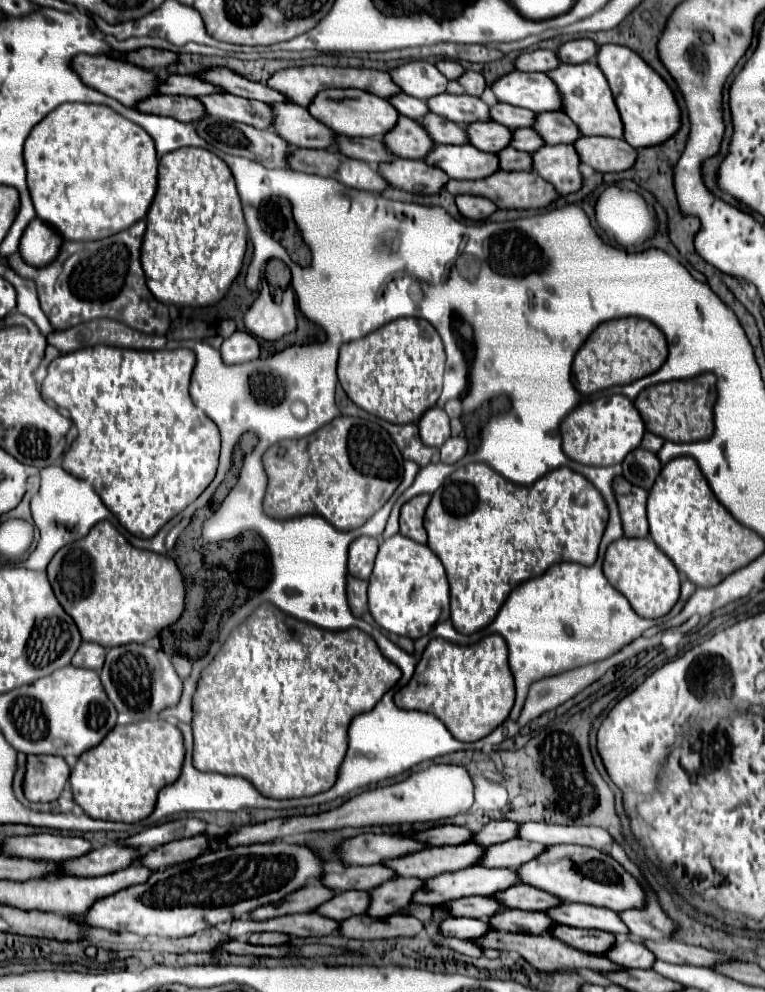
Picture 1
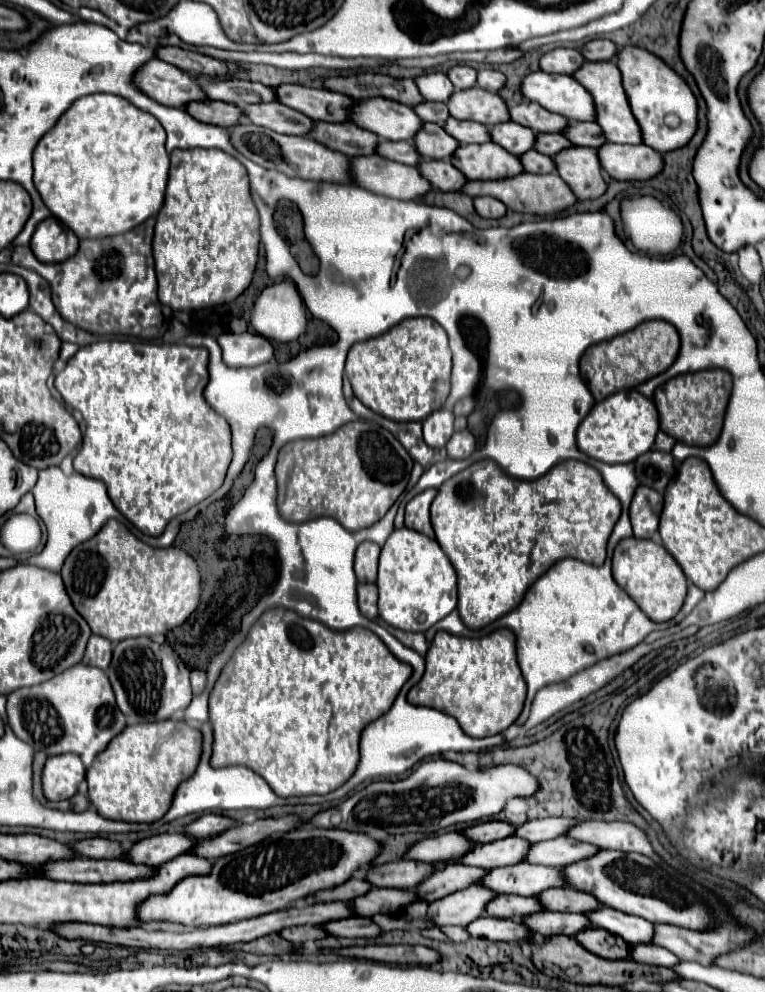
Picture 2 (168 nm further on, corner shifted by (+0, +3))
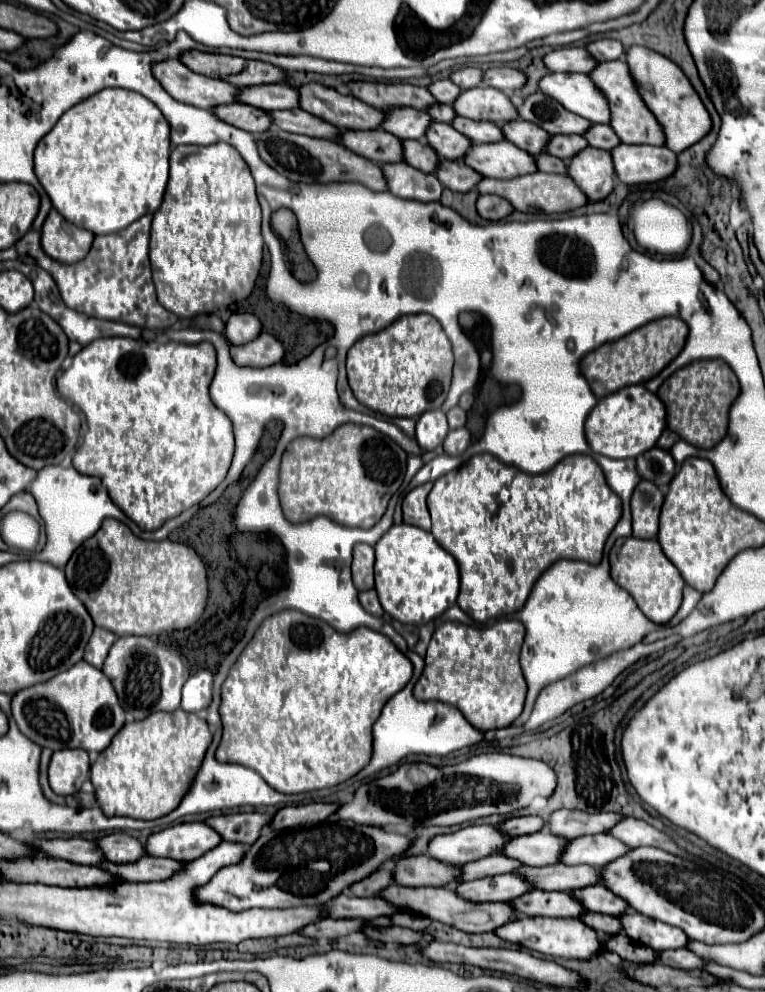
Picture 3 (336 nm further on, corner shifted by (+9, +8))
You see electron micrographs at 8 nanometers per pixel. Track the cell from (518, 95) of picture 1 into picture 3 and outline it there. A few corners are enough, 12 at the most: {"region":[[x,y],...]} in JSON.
{"region":[[547,73],[539,91],[591,123],[605,97],[583,73]]}

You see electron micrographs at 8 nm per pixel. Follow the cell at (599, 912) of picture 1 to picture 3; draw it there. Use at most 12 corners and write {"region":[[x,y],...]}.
{"region":[[633,909],[617,919],[629,939],[655,951],[685,947],[681,929]]}

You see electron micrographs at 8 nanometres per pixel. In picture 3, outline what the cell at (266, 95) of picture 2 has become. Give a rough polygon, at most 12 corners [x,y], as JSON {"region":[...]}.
{"region":[[283,83],[241,87],[237,101],[263,109],[299,107]]}

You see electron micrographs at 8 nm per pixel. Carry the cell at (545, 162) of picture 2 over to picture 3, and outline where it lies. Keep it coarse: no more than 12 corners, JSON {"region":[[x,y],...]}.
{"region":[[545,151],[535,155],[543,173],[567,173],[567,163]]}

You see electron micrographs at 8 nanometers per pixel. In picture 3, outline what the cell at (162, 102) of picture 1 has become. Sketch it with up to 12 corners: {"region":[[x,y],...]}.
{"region":[[243,103],[211,109],[221,121],[249,133],[271,125],[263,109]]}

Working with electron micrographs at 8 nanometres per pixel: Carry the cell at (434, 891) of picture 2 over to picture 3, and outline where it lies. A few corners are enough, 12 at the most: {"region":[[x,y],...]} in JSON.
{"region":[[503,855],[461,865],[461,881],[511,873],[519,867]]}

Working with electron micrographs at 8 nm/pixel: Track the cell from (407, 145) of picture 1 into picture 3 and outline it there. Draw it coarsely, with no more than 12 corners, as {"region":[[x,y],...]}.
{"region":[[433,121],[425,139],[443,159],[461,159],[471,147],[447,123]]}

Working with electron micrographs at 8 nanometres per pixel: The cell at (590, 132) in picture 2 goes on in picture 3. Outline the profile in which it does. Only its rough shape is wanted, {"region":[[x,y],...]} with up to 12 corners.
{"region":[[591,125],[583,137],[591,147],[613,149],[619,139],[609,125]]}

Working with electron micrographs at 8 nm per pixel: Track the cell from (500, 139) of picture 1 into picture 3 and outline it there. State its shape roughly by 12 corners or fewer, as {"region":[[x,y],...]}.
{"region":[[529,121],[501,127],[507,141],[531,155],[541,153],[547,133]]}

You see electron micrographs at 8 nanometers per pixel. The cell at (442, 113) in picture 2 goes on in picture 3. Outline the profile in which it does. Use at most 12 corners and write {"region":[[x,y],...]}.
{"region":[[445,103],[429,105],[429,117],[433,121],[451,123],[455,111]]}

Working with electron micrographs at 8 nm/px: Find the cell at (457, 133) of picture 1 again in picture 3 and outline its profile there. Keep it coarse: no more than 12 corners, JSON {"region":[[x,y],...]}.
{"region":[[455,117],[453,129],[473,143],[503,139],[501,127],[489,121]]}

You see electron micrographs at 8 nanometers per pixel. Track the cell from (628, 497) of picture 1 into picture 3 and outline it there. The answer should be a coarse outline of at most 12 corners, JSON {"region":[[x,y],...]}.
{"region":[[641,481],[631,497],[633,537],[653,539],[663,493]]}

